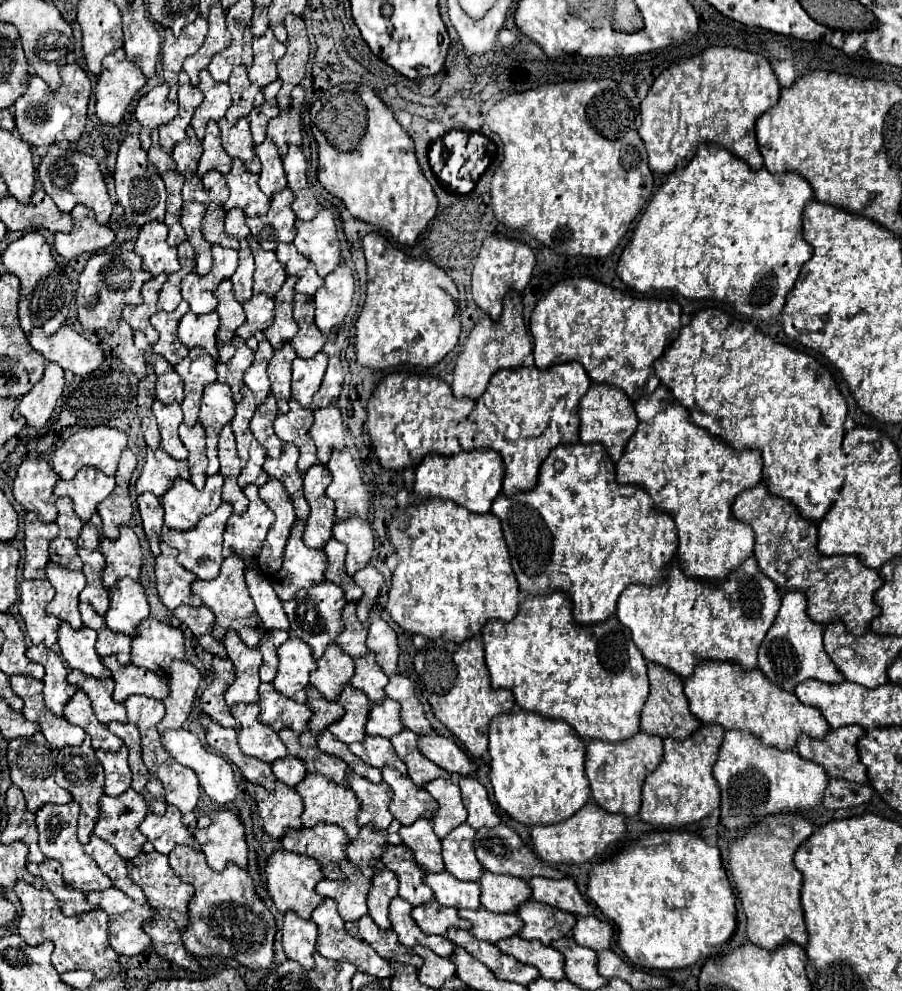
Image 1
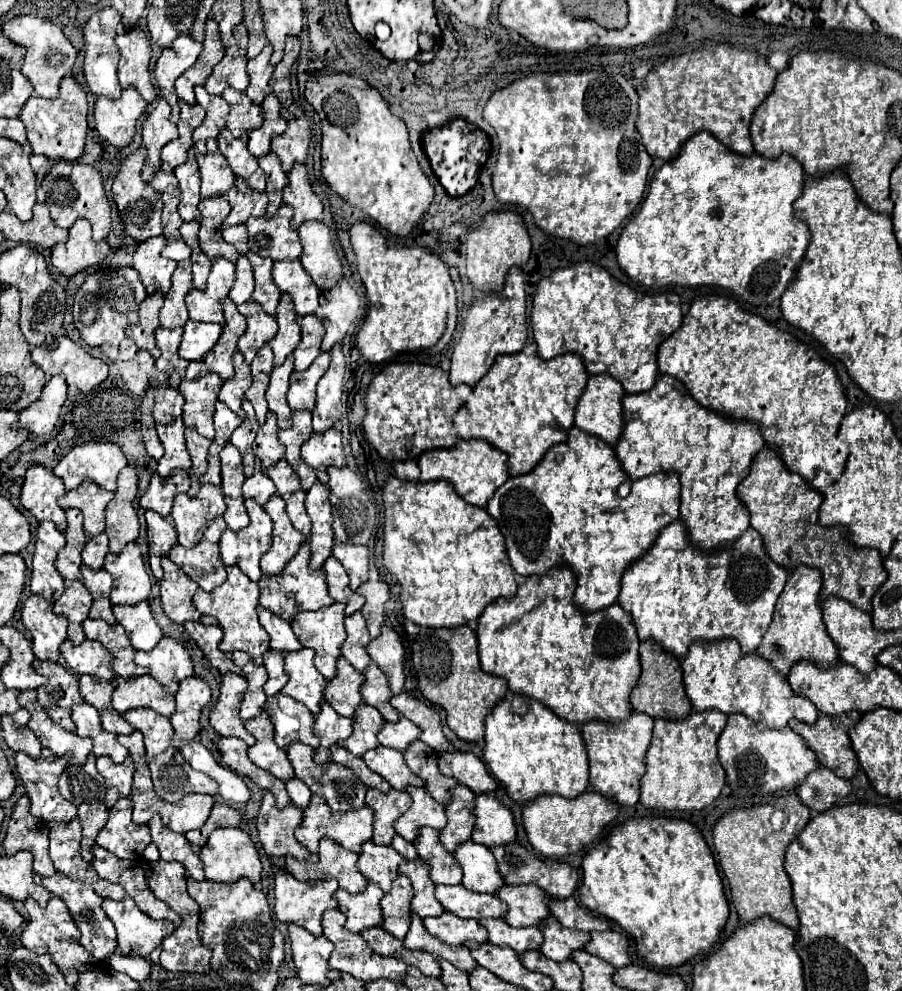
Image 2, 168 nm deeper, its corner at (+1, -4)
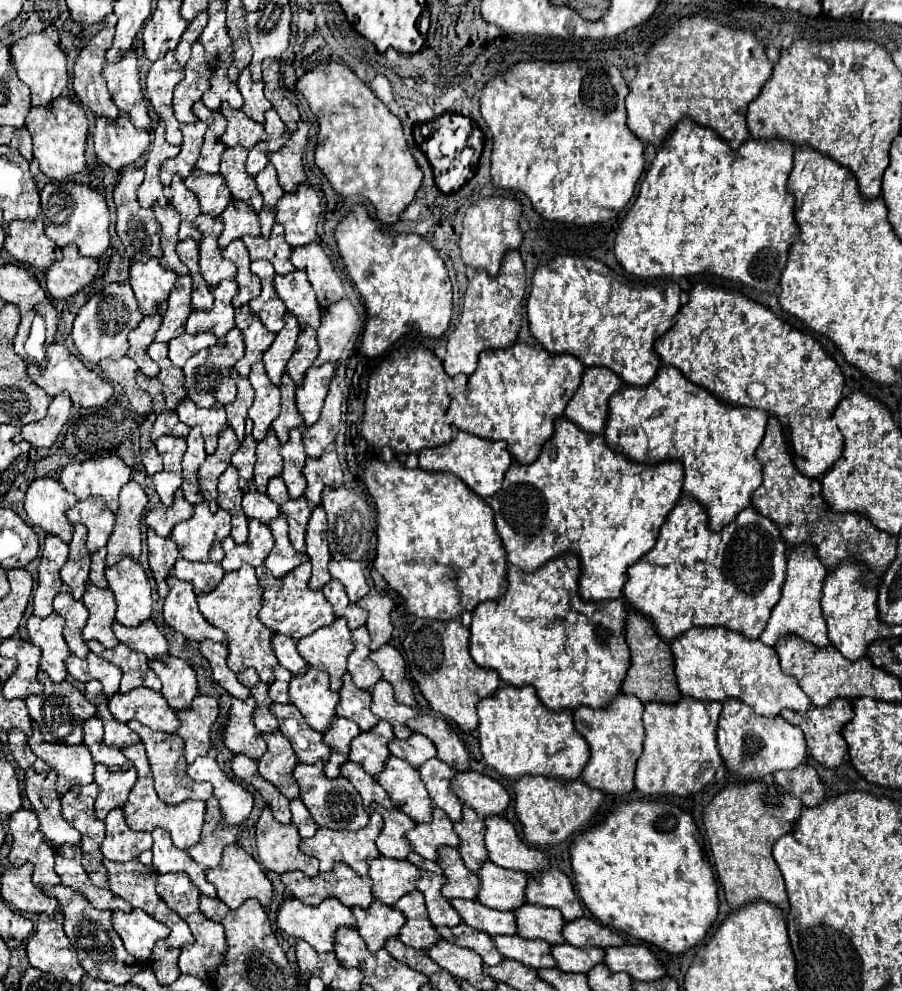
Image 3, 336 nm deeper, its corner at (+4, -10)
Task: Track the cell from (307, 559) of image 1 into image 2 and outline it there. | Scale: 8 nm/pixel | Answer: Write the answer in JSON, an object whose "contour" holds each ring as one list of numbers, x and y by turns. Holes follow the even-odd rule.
{"contour":[[305,543,299,549,299,553,287,563,287,567,279,575,271,575,271,577,261,575,261,579,259,579,259,587,261,587,259,605,263,609,271,611,273,615,285,619,287,623,291,623,295,619,295,615,301,613,301,611,317,611,321,607,333,605,335,601,327,593,327,583,325,583,323,569,311,571,309,569,309,559,311,559,311,547,309,547,309,543]]}

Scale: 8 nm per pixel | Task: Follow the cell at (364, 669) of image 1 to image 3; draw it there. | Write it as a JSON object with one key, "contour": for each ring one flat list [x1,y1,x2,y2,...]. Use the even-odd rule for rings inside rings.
{"contour":[[380,679,370,693,372,693,372,713,376,717,388,721,394,727,394,735,398,739,406,739,412,731,404,723,410,717,418,717,418,711,412,709,412,707,408,707,408,705,398,703,394,699,392,685,388,681,384,681,384,679]]}

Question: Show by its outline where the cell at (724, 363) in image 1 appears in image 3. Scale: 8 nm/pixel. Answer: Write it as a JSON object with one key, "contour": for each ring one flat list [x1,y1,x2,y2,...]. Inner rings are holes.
{"contour":[[696,285,690,293,690,301,678,311,674,327,654,343,654,349,660,355,662,365,680,369,688,381,704,387,722,403,732,407,764,409,770,417,776,417,782,423,794,465,800,473,806,473,806,477,820,479,822,473,832,469,832,465,842,457,842,433,836,423,832,423,832,413,840,403,844,389,840,367,824,353,814,337,790,327,764,305,746,299,738,291,714,285]]}

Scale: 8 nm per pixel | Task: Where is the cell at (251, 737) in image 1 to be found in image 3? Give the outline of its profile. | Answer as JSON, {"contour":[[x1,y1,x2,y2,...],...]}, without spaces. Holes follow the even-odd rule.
{"contour":[[260,733,268,745,266,753,258,759,260,765,260,775,270,781,286,799,296,799,298,797,298,785,292,775,294,765,298,763,290,741,280,733]]}

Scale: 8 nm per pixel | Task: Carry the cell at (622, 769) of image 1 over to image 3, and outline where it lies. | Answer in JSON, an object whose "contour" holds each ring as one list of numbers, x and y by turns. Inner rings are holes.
{"contour":[[618,693,610,707,606,709,590,709,578,707,574,711,574,725,578,733,590,745,590,761,582,771,582,781,600,789,608,795,628,795,634,789,634,769,636,761,644,749,644,725,642,725,642,703,632,695]]}

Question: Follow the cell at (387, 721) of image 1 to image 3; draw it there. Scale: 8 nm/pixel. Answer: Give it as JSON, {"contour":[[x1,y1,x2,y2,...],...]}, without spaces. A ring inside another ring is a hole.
{"contour":[[412,733,408,739,392,739,388,743,388,749,394,757,400,757,408,761,412,767,420,767,424,761,436,757,436,747,432,741,420,733]]}

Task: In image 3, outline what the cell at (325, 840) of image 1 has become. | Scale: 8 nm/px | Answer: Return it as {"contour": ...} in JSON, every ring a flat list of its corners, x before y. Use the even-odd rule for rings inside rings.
{"contour":[[336,863,332,871,318,873,316,877,308,877,300,871,288,871,282,875,282,883,292,891,296,899,308,905,318,905,324,897,336,897,348,907,358,905,366,909,374,901,370,891,370,877,360,877,352,867,344,863]]}

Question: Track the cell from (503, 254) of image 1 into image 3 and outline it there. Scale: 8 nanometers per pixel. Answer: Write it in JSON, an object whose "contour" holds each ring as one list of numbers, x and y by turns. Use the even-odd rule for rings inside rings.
{"contour":[[484,197,478,203,474,203,464,215,464,229,458,243,464,265,476,271,486,271,490,277,496,277,504,255,508,251,520,249,520,243,524,239,520,231,520,217,522,217,522,207,516,199]]}

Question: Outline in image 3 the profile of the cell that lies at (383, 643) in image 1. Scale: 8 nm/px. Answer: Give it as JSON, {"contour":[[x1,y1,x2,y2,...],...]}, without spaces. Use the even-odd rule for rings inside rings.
{"contour":[[388,643,388,645,382,645,378,651,372,651,370,659,380,667,382,679,390,681,390,685,394,687,396,701,414,707,412,683,406,677,406,665,404,665,402,655]]}

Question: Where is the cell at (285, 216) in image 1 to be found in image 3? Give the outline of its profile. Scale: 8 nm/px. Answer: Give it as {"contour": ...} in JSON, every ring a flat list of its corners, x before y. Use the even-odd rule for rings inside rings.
{"contour":[[276,223,272,227,270,239,264,239,264,237,244,237,242,241,246,243,252,261,258,261,258,259,270,261,278,275,286,275,286,273,294,271,294,265,290,261,292,247,284,241,284,227,280,223]]}

